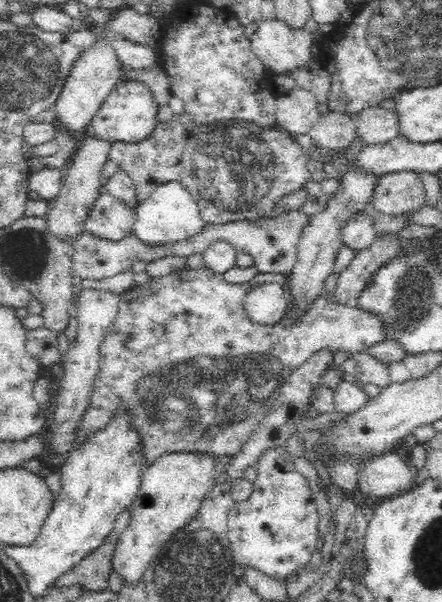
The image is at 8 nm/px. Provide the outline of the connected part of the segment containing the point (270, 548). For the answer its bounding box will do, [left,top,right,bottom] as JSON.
[228,446,317,580]

